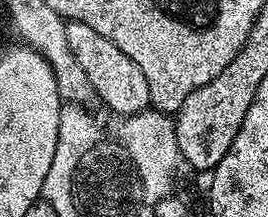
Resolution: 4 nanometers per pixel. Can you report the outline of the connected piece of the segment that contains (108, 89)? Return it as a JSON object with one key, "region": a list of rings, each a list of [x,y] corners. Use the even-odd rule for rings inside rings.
{"region":[[[71,21],[67,24],[67,44],[71,47],[79,67],[83,67],[87,79],[91,79],[91,87],[95,87],[99,101],[120,115],[132,115],[148,110],[149,88],[147,79],[143,79],[143,71],[111,39],[103,39],[99,31],[91,31],[87,23]]]}

